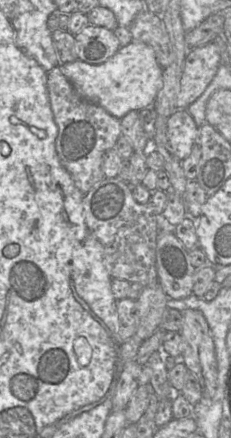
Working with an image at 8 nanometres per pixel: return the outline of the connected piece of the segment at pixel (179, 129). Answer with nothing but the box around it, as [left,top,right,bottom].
[167,109,197,160]

